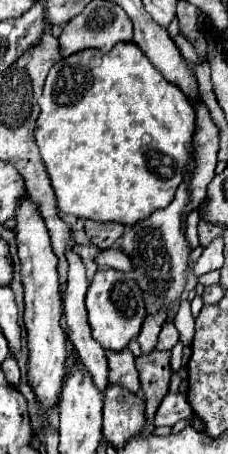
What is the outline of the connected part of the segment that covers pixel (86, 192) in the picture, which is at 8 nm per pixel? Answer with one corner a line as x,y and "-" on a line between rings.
118,43
118,45
114,45
114,49
110,53
100,53
98,49
84,49
80,53
74,53
62,61
58,61
46,77
44,93
38,99
38,105
40,105
40,117
36,121
34,137
36,137
36,143
40,147
40,157
42,157
46,169
48,169
48,175
52,179
52,187
54,187
56,197
58,197
58,207
62,211
72,213
80,219
92,219
98,223
114,221
114,223
122,223
122,225
134,225
134,223
150,217
154,211
166,209
172,203
176,189
182,183
184,173
186,173
190,147
192,147
192,135
196,131
196,123
194,123
196,113
194,113
190,101
186,99
184,91
180,91
178,85
166,81
162,77
162,73
148,61
148,57
138,49
138,45

